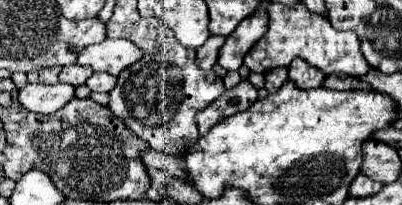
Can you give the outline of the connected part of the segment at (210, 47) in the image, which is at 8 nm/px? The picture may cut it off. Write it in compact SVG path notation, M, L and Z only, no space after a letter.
M211 37L205 47L199 47L197 49L197 57L195 57L195 63L201 67L201 69L211 69L215 63L217 63L217 55L219 55L219 49L223 45L223 37Z

